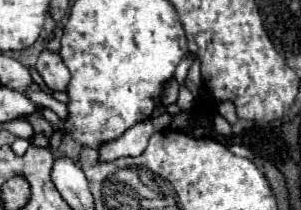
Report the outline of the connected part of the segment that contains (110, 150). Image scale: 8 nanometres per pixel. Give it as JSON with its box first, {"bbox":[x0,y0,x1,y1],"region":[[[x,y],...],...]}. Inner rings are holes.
{"bbox":[97,120,153,162],"region":[[[143,120],[139,124],[135,124],[133,128],[129,128],[127,132],[123,132],[123,136],[103,142],[97,152],[99,152],[99,162],[109,162],[121,156],[139,156],[145,152],[147,142],[153,134],[153,126],[151,120]]]}

